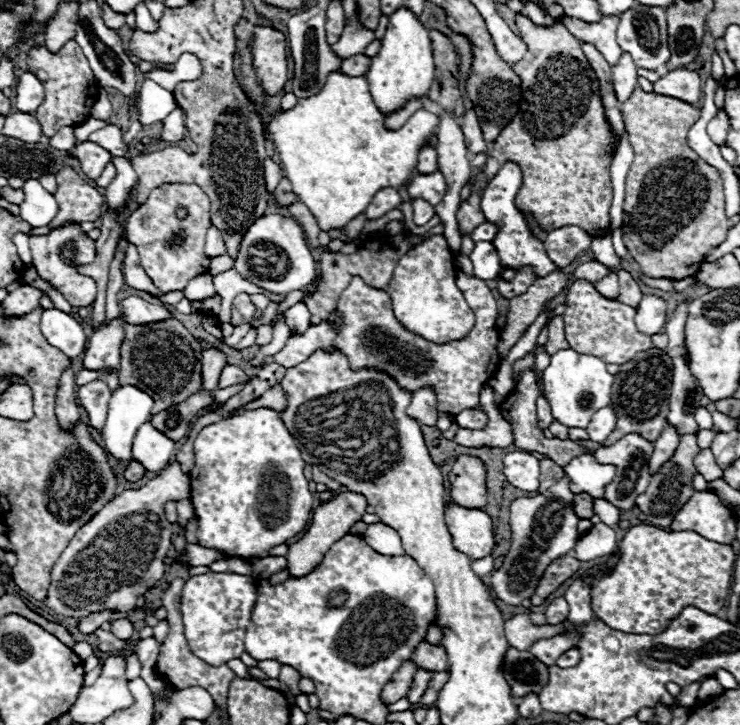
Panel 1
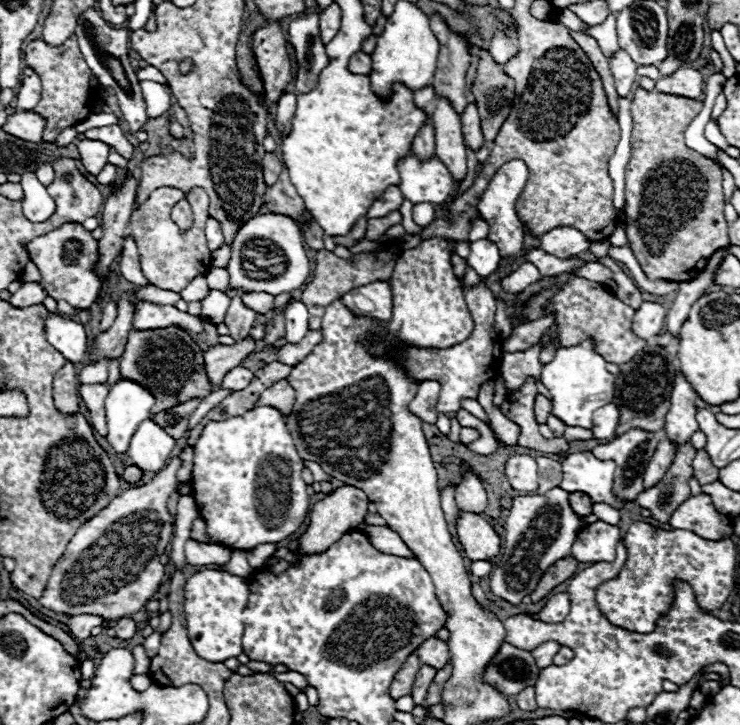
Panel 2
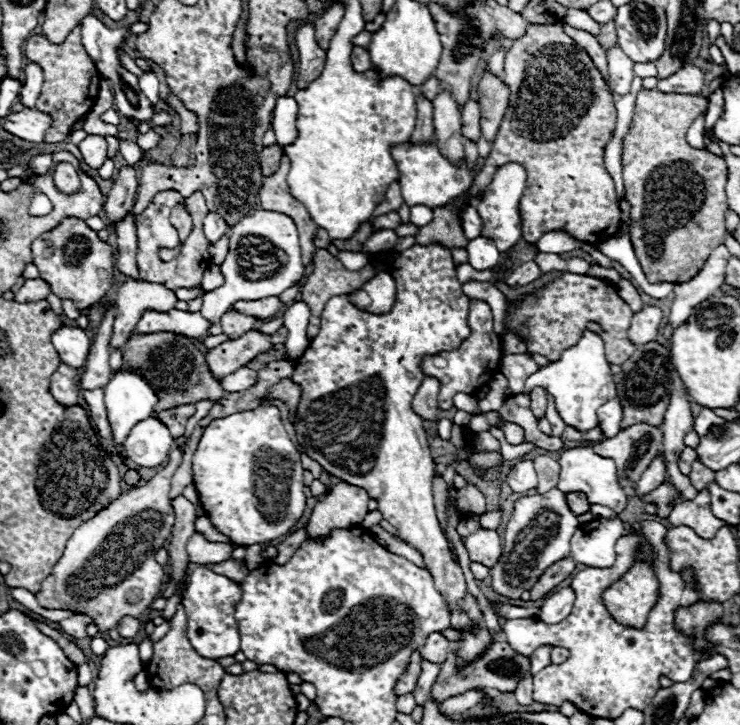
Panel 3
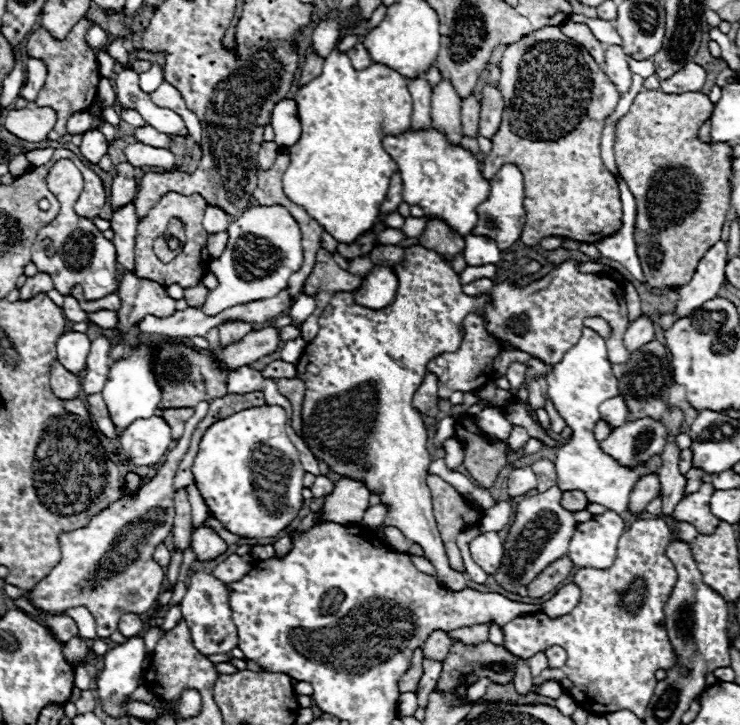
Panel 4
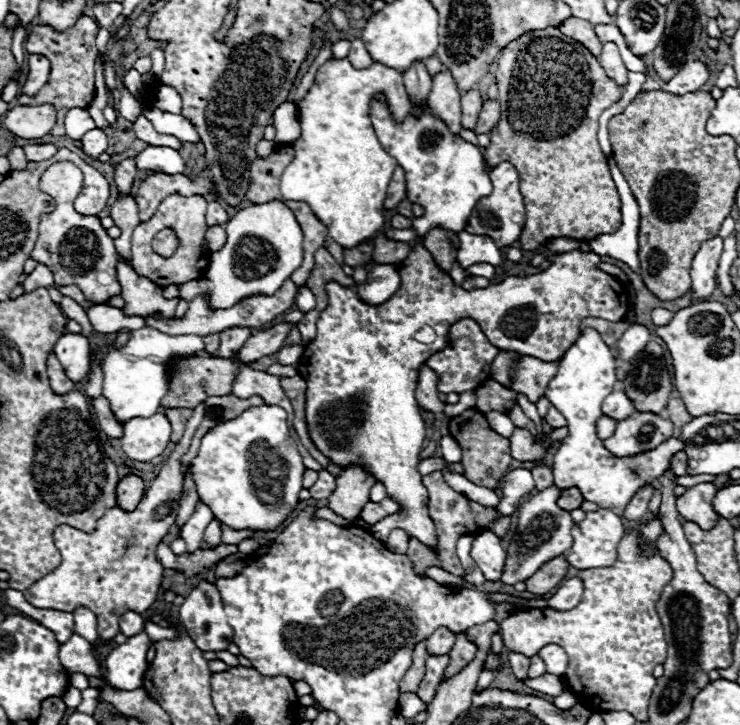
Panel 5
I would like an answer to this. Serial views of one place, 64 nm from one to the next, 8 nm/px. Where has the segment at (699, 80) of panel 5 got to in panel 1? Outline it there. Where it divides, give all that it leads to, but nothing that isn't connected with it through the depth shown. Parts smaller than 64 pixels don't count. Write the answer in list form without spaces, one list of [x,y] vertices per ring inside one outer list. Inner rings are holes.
[[[678,68],[678,70],[672,70],[670,74],[662,76],[658,82],[654,82],[654,94],[678,98],[686,104],[696,106],[702,96],[702,80],[696,72]]]

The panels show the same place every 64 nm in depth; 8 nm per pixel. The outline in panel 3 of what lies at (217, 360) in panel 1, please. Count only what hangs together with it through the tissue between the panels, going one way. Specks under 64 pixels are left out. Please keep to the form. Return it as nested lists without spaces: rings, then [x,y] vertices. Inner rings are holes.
[[[256,330],[246,332],[238,340],[228,340],[224,344],[212,348],[206,354],[208,368],[216,380],[222,380],[230,372],[234,372],[238,366],[246,366],[260,352],[266,352],[270,346],[272,346],[270,336],[264,336]]]

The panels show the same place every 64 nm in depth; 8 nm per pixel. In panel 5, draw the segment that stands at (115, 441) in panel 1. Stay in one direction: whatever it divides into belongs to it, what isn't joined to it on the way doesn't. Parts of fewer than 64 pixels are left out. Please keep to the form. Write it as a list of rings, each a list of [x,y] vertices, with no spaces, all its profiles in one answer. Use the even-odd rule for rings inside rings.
[[[154,328],[134,330],[130,342],[122,350],[114,350],[114,346],[106,348],[104,354],[104,390],[102,396],[110,402],[114,416],[120,422],[128,422],[132,418],[146,418],[158,412],[162,398],[168,392],[166,380],[166,364],[172,356],[194,356],[198,350],[204,350],[204,342],[196,334],[170,336],[158,332]]]

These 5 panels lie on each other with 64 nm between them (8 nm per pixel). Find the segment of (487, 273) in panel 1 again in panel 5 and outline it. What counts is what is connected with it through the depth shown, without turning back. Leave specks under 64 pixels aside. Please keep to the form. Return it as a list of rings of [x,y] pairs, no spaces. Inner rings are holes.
[[[460,232],[460,250],[458,250],[458,264],[492,264],[498,266],[502,262],[502,252],[494,244],[490,236],[478,236],[478,234],[468,234]]]

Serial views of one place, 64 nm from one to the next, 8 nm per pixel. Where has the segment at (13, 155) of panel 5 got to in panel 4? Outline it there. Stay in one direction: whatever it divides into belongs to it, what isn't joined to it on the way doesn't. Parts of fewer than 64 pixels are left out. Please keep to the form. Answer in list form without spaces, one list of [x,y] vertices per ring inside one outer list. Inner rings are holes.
[[[16,156],[16,158],[8,164],[8,170],[10,170],[12,176],[20,176],[22,172],[28,172],[28,170],[30,170],[30,164],[28,164],[28,160],[26,160],[24,156]]]

